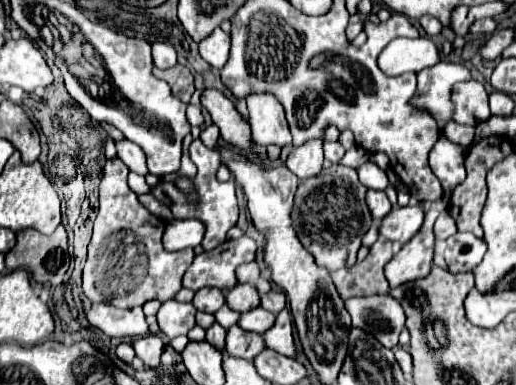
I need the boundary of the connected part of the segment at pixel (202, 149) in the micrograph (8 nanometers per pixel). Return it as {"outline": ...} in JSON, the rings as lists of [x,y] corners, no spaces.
{"outline":[[[195,139],[191,145],[189,145],[189,157],[191,161],[197,165],[197,175],[191,179],[193,181],[193,193],[197,195],[195,199],[191,199],[191,195],[187,195],[185,191],[181,191],[173,181],[159,181],[155,187],[147,185],[145,177],[143,175],[137,175],[137,173],[129,173],[129,187],[135,191],[135,193],[153,193],[163,205],[167,205],[173,213],[175,219],[185,219],[185,217],[195,217],[199,219],[203,225],[205,225],[205,237],[201,241],[203,249],[209,251],[213,247],[217,247],[219,243],[223,243],[227,237],[227,231],[237,223],[237,215],[239,215],[239,207],[237,207],[237,197],[235,197],[235,181],[227,181],[227,183],[219,183],[215,179],[215,173],[221,165],[221,155],[213,149],[207,149],[201,139]]]}

